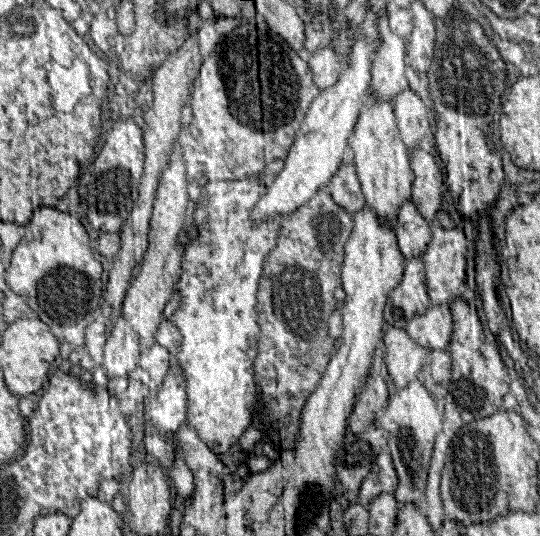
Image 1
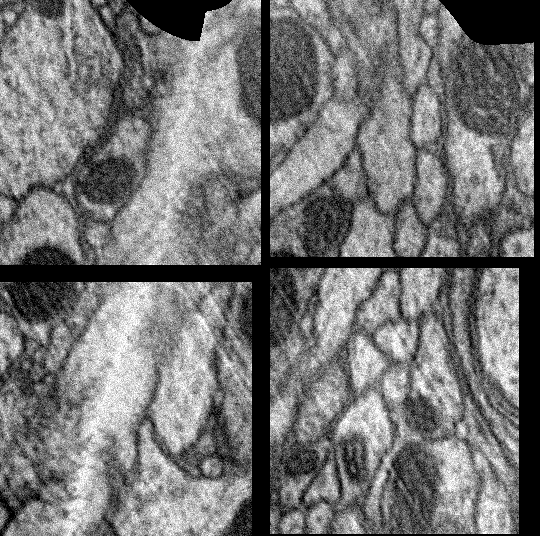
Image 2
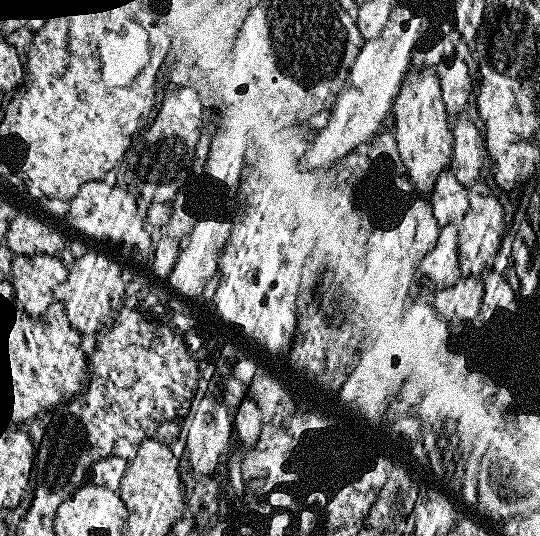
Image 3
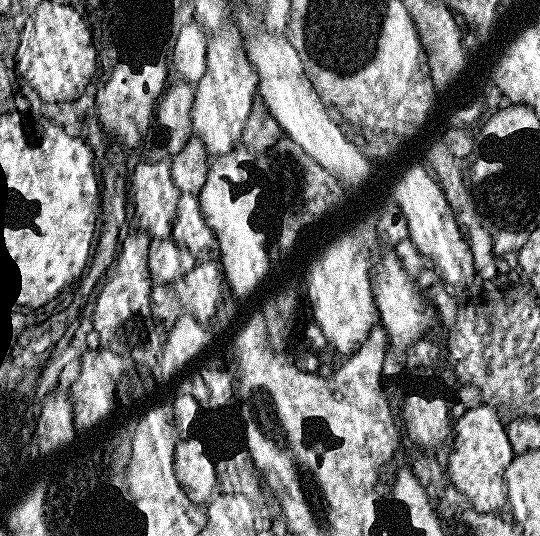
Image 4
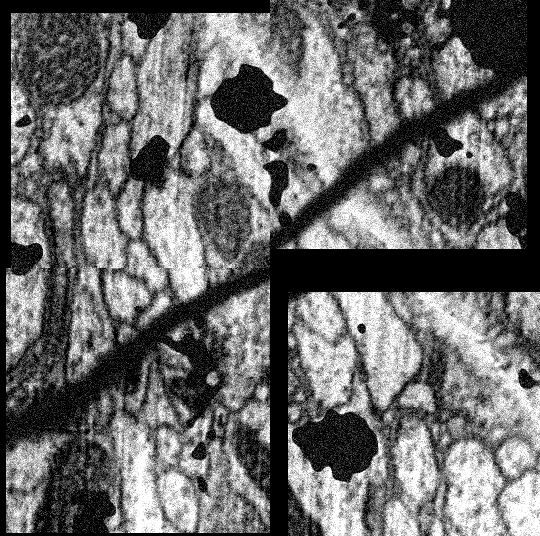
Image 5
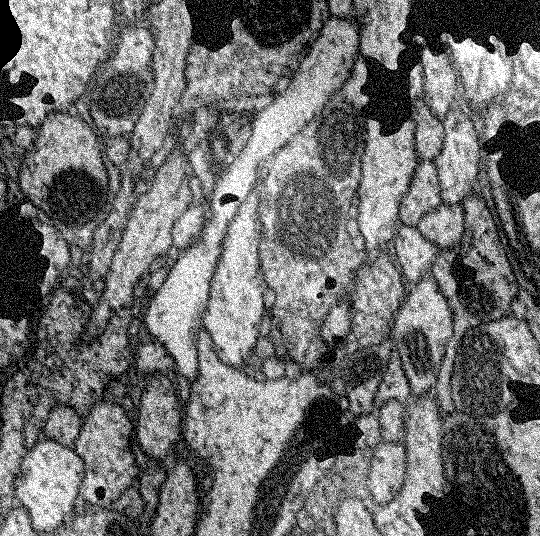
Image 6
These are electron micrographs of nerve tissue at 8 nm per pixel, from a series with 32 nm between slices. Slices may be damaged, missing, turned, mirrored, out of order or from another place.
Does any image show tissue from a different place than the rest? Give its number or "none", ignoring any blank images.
none

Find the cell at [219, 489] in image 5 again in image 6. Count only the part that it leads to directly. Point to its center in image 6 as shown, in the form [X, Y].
[348, 480]

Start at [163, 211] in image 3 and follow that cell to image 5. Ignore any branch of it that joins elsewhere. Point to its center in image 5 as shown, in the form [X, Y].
[410, 152]

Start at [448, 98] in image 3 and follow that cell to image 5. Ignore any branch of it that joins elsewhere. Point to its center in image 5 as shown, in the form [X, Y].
[121, 90]

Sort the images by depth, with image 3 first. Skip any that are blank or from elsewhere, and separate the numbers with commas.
3, 1, 4, 2, 6, 5

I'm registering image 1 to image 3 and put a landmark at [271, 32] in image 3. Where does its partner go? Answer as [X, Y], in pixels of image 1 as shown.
[225, 81]

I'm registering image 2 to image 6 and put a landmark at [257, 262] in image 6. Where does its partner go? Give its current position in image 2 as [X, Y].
[211, 359]

